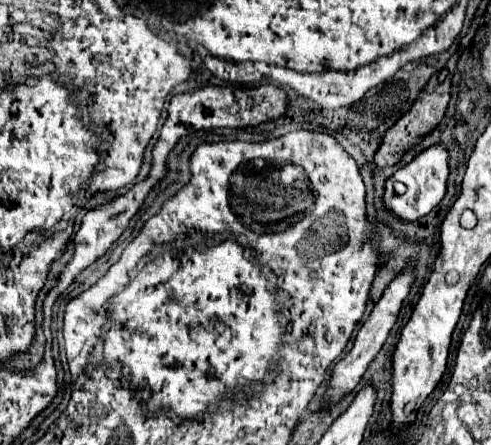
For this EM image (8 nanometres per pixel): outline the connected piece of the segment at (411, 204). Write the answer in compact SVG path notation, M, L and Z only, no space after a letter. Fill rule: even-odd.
M435 143L427 149L423 149L419 155L415 155L413 161L409 161L405 167L395 171L387 183L385 183L385 195L383 203L387 209L391 209L395 215L399 215L405 221L415 221L423 215L427 215L433 207L439 205L439 201L445 197L447 191L447 179L449 179L449 151L443 143ZM401 181L407 185L407 193L397 195L393 189L393 183Z

